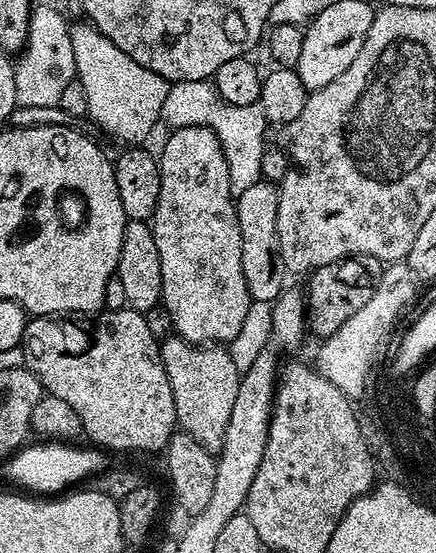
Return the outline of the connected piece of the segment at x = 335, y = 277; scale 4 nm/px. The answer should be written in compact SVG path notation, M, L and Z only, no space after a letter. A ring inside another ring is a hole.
M357 254L342 262L325 265L312 271L309 290L306 289L307 324L310 331L326 338L343 326L378 290L385 264L377 257Z

